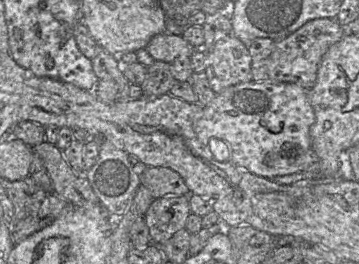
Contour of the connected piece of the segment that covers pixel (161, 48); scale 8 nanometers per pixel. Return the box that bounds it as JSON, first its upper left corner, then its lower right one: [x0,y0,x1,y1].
[146,31,195,63]

